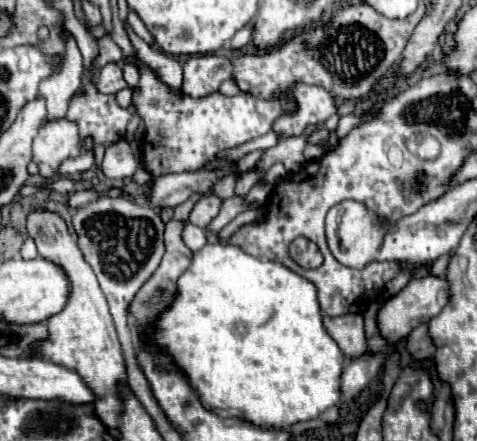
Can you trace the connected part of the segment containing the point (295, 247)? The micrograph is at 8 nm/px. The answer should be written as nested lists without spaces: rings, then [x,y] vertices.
[[[296,238],[290,242],[290,258],[298,262],[302,268],[318,268],[322,266],[322,254],[318,246],[306,238]]]

